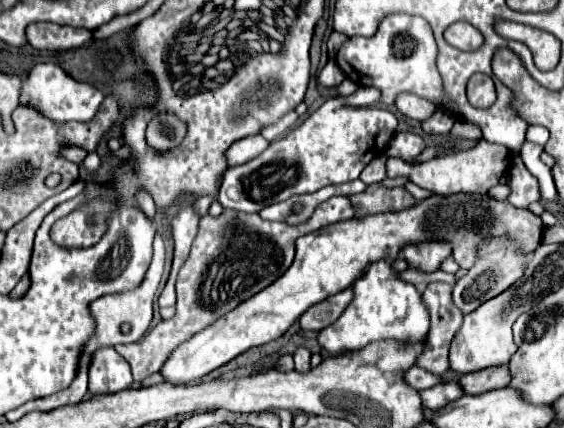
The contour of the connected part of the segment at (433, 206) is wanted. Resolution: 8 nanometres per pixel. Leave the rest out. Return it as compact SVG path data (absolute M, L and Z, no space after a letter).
M459 193L451 197L433 195L407 211L347 219L303 235L297 241L293 265L275 283L265 287L259 295L239 303L239 307L223 315L223 319L211 323L211 327L205 327L181 343L167 357L159 373L165 381L175 385L199 381L203 375L229 363L243 351L279 339L311 305L347 289L361 277L367 265L379 259L397 259L397 253L407 243L419 243L427 239L451 241L453 259L461 269L469 269L473 265L477 245L483 243L489 235L509 235L523 247L523 251L533 253L541 243L543 223L529 209L517 209L505 201L495 201L489 195Z

